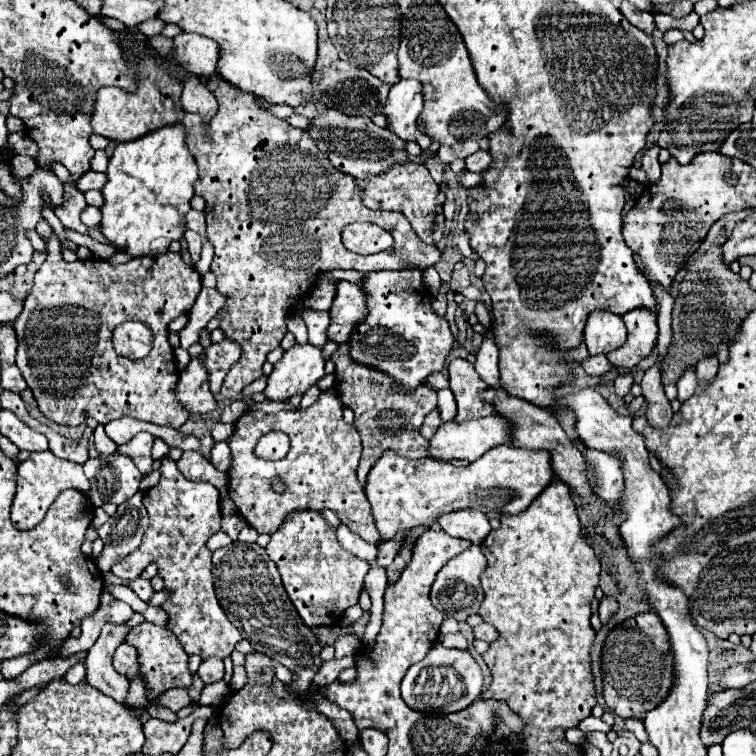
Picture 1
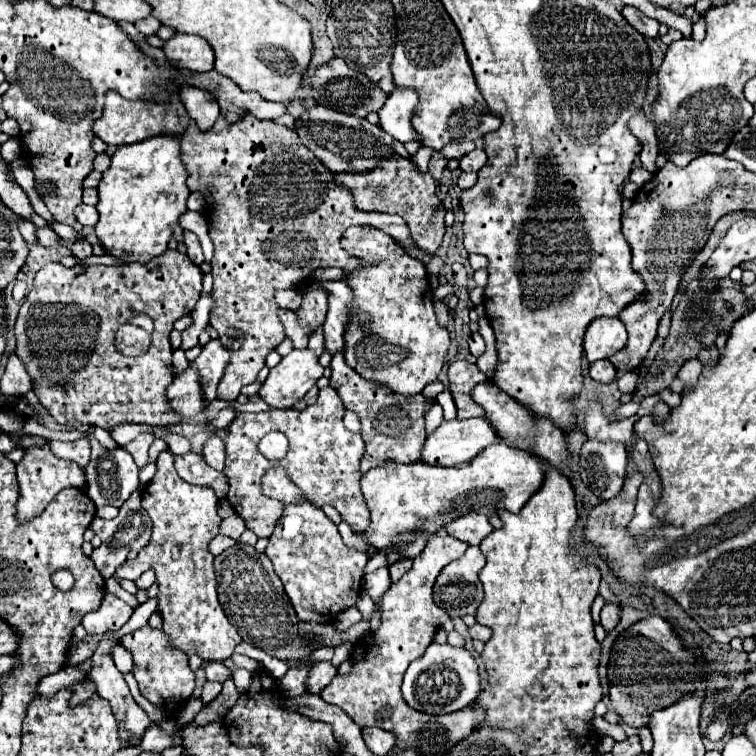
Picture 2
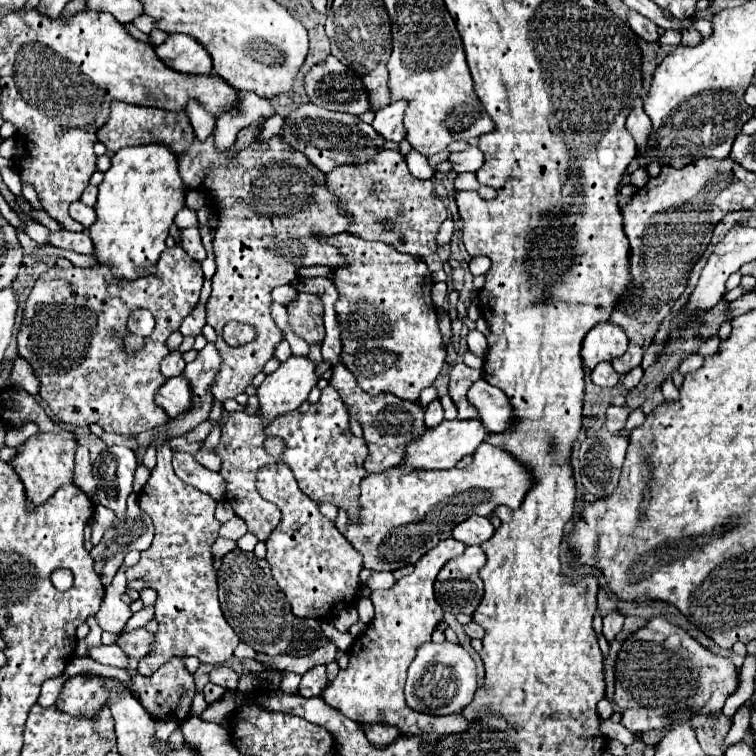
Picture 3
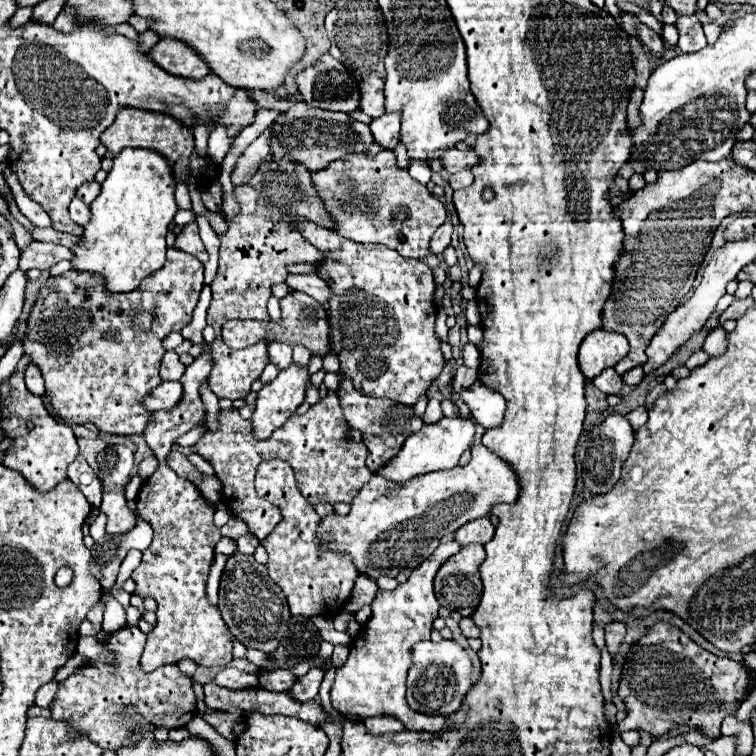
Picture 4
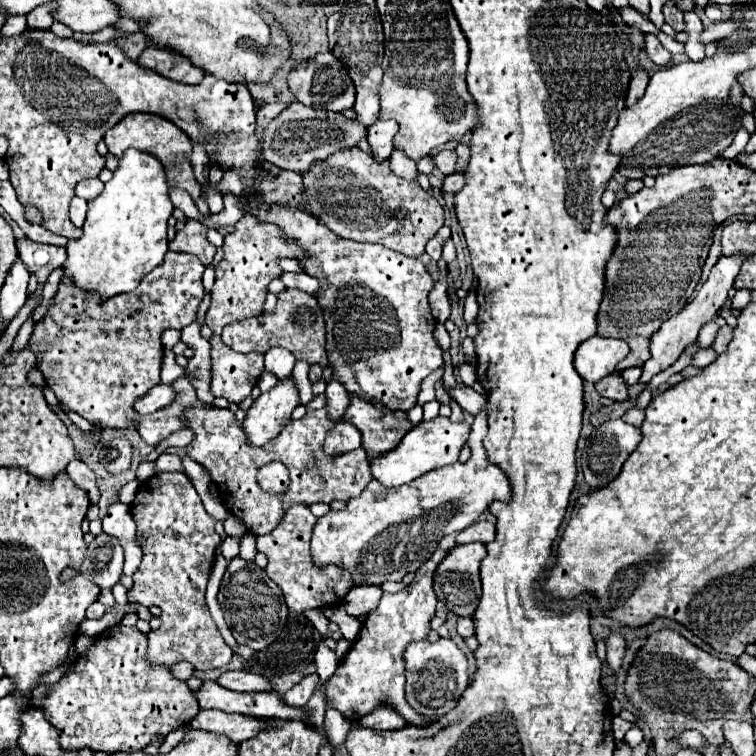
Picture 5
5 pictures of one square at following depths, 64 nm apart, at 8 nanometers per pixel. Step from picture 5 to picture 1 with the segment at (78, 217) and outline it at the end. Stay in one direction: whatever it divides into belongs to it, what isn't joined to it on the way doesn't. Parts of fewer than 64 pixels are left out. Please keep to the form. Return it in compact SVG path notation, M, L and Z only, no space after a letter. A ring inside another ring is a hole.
M86 206L86 208L82 210L80 218L82 218L82 222L90 228L90 226L98 226L98 224L100 224L102 214L100 214L100 210L98 210L98 208L94 208L94 206Z

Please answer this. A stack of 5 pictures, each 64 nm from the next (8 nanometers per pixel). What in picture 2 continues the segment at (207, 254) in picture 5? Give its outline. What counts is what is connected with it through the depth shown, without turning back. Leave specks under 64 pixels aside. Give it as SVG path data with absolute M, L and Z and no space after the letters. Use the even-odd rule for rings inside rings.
M184 230L184 244L186 244L186 254L188 258L194 262L194 264L202 264L204 262L204 254L202 254L202 248L200 248L200 242L198 242L198 236Z

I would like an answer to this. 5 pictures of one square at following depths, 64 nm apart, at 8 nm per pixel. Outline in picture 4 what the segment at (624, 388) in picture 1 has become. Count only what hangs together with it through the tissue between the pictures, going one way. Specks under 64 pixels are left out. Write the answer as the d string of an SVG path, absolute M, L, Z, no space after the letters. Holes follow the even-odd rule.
M636 366L636 368L632 368L632 370L628 370L624 376L622 376L622 380L628 384L628 386L638 386L640 382L642 382L642 378L644 378L644 372L642 372L642 366Z

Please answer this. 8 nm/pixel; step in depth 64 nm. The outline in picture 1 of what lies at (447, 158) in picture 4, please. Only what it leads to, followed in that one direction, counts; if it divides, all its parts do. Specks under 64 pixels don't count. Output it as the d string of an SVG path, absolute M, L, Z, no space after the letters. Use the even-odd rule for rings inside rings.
M478 150L478 152L470 154L468 158L464 158L464 162L466 162L466 170L470 170L470 172L484 172L490 166L492 156L490 156L488 150Z

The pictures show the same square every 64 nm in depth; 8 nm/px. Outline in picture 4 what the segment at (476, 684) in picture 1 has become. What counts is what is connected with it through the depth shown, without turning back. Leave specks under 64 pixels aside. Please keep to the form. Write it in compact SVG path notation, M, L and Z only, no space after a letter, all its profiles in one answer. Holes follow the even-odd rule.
M426 640L412 646L412 666L408 670L408 690L406 700L412 710L422 714L448 716L456 712L462 704L464 694L472 688L470 680L472 662L466 650L454 640L442 640L438 644Z

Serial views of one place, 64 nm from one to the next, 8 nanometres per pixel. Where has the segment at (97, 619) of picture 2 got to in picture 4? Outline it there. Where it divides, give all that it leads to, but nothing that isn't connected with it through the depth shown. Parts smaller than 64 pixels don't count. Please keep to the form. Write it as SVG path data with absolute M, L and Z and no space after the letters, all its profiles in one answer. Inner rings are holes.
M130 550L130 552L126 554L126 558L124 558L124 562L122 562L122 568L120 568L120 574L118 574L118 580L116 580L116 584L114 584L116 590L122 588L124 580L128 580L128 578L132 576L132 572L138 568L140 560L142 560L142 552L140 552L140 550ZM114 594L110 596L110 600L104 604L104 620L102 620L102 630L112 634L116 630L120 630L122 626L126 626L126 612L124 606L118 604L118 600L114 598Z

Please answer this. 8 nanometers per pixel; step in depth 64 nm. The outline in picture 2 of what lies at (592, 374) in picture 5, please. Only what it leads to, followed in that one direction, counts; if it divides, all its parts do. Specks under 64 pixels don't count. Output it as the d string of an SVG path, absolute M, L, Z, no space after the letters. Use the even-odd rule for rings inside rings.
M596 318L584 336L584 354L588 362L610 358L626 346L626 328L616 318Z

